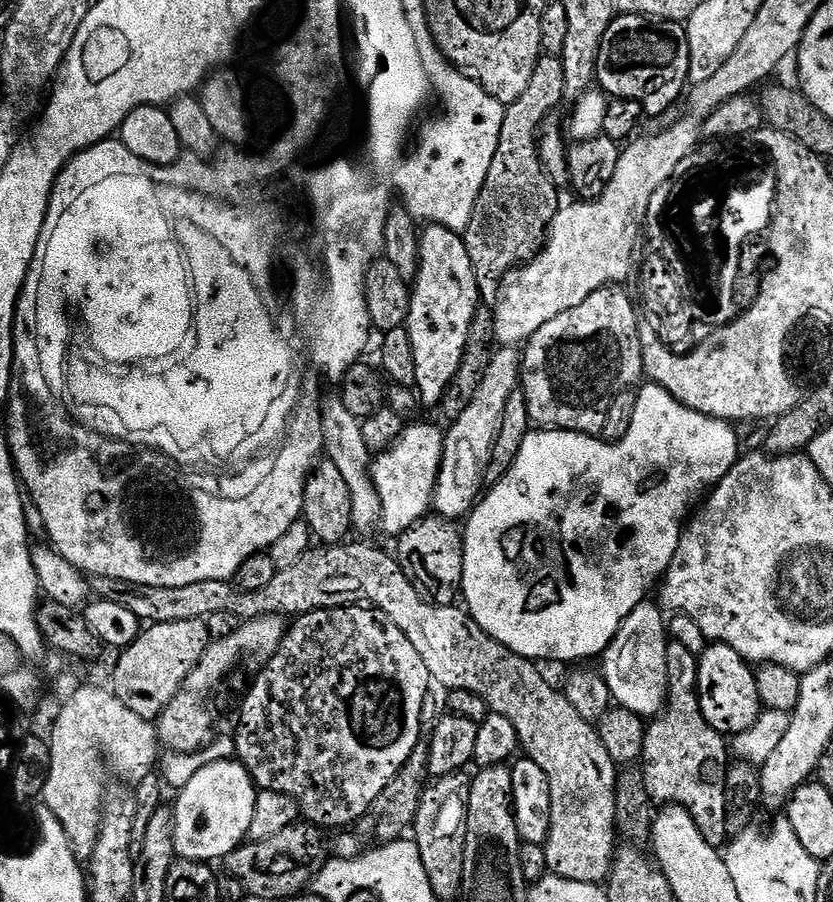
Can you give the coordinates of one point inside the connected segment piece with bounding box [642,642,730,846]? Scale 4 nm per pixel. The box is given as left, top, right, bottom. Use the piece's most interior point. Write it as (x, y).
(686, 764)

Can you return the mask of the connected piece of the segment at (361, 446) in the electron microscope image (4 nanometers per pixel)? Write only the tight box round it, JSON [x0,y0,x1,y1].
[322,398,384,533]

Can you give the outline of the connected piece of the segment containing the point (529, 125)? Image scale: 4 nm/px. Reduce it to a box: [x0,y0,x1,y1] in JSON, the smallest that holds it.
[462,54,566,301]

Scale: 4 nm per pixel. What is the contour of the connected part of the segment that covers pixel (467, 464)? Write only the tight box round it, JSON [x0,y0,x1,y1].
[434,346,522,522]

